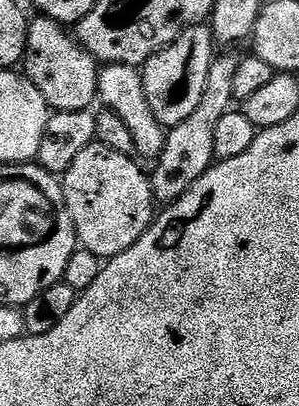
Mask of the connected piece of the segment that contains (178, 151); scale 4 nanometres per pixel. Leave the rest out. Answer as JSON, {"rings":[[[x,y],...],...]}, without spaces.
{"rings":[[[234,53],[222,54],[215,58],[214,64],[209,69],[206,87],[196,111],[190,118],[186,118],[178,126],[171,128],[167,134],[165,149],[155,166],[157,168],[150,175],[151,187],[157,202],[174,202],[213,166],[215,131],[220,119],[231,110],[235,100],[232,88],[236,79],[236,69],[240,62],[239,56],[230,55]]]}

